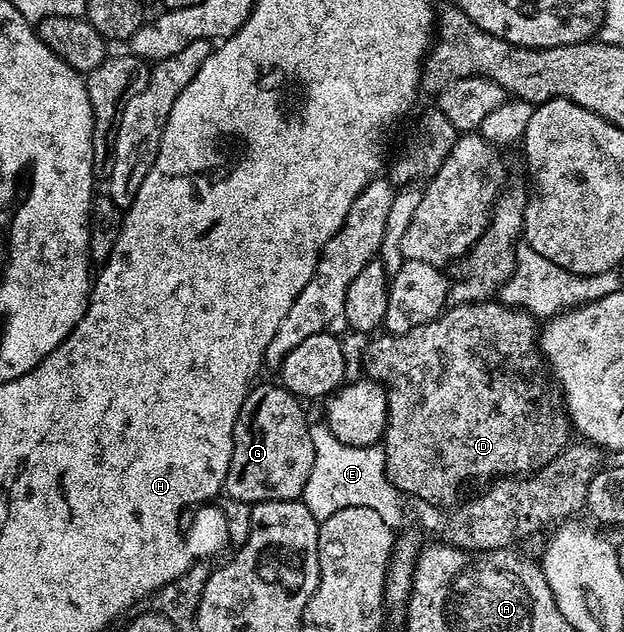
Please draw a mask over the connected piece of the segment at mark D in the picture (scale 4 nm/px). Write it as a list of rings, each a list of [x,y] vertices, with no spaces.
[[[495,299],[479,302],[460,302],[457,308],[449,307],[440,313],[436,320],[426,322],[422,326],[414,326],[401,336],[391,334],[377,335],[372,345],[364,352],[364,368],[367,379],[374,380],[383,386],[388,394],[388,425],[384,427],[382,447],[386,454],[386,470],[388,481],[392,483],[405,497],[424,500],[437,506],[451,505],[456,495],[463,490],[464,484],[471,480],[491,481],[493,478],[520,478],[525,474],[537,472],[559,456],[570,443],[570,421],[568,410],[564,406],[564,398],[560,385],[550,375],[545,361],[540,354],[538,343],[538,321],[529,312],[521,308],[511,308],[497,302]]]

